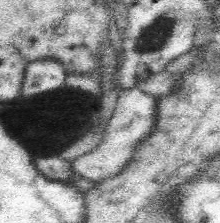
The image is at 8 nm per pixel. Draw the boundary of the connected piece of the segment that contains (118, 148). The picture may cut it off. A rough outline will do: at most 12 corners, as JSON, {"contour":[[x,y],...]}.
{"contour":[[119,90],[100,145],[71,164],[93,182],[116,175],[156,123],[154,96]]}

